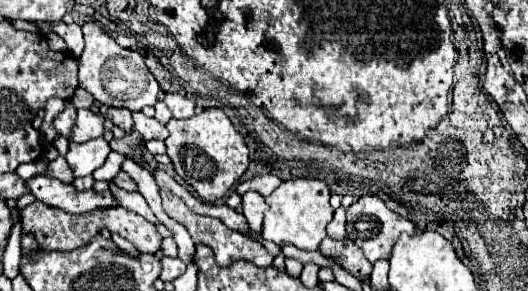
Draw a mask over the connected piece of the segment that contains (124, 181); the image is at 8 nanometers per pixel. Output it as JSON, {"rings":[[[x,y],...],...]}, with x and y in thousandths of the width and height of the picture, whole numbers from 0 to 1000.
{"rings":[[[227,588],[220,608],[216,608],[216,636],[223,636],[227,649],[235,649],[235,656],[261,656],[261,643],[258,643],[258,629],[250,622],[250,608],[239,595],[239,588]]]}

